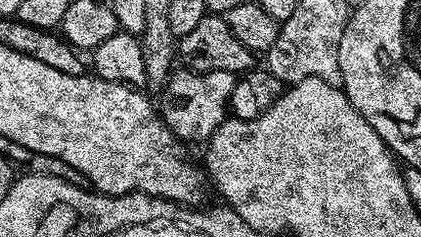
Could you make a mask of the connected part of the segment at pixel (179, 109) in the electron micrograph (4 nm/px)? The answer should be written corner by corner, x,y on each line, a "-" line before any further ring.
228,70
181,71
175,71
164,85
164,91
160,96
162,97
162,108
160,104
162,121
183,142
191,142
190,140
205,142
228,119
232,88
236,79
235,73

